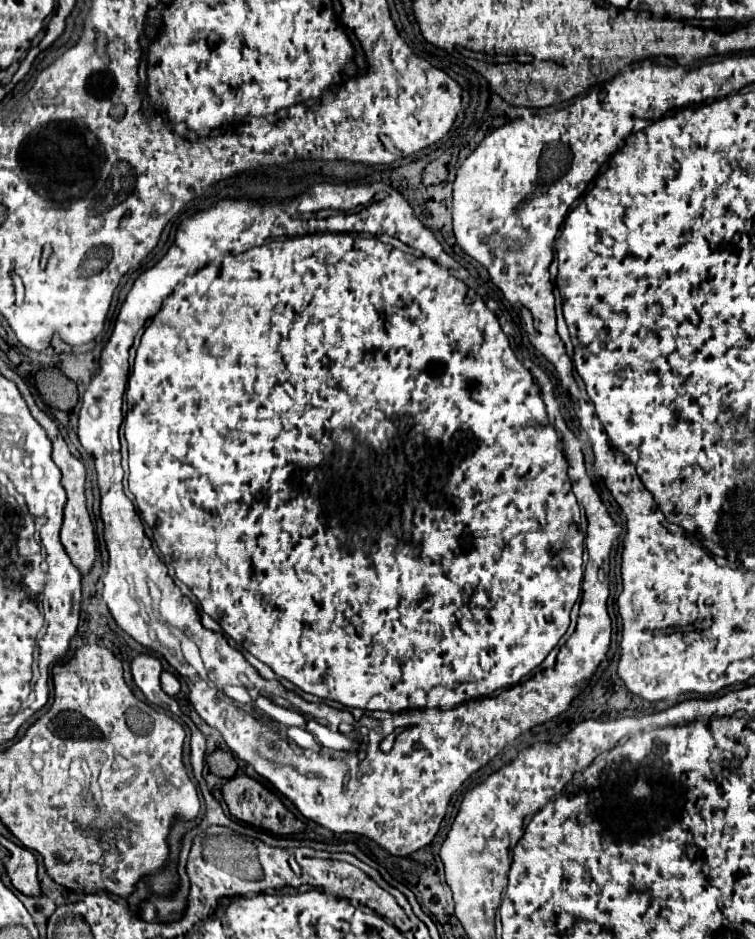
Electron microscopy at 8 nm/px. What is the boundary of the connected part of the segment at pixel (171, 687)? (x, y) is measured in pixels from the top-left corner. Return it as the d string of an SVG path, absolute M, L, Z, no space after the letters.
M167 671L161 675L161 687L171 697L175 697L179 693L179 681L177 681L177 677L171 675L171 673L167 673Z

